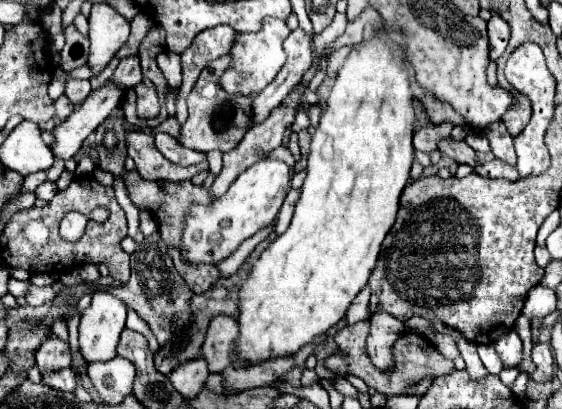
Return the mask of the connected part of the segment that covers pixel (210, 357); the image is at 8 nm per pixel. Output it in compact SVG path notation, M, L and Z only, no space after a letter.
M214 316L202 344L202 356L210 372L222 372L226 366L236 366L232 356L232 342L238 336L238 324L228 316Z

